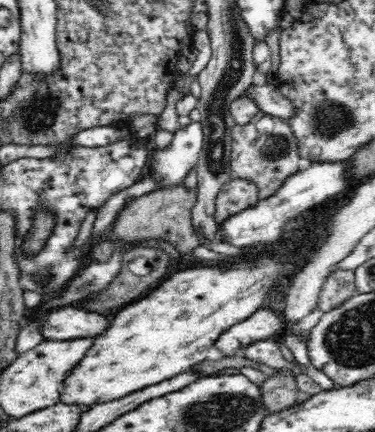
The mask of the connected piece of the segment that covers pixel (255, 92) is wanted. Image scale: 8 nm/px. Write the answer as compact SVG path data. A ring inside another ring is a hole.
M274 83L263 86L251 85L241 97L254 102L260 111L281 117L283 120L293 116L294 106L292 102L279 95Z

